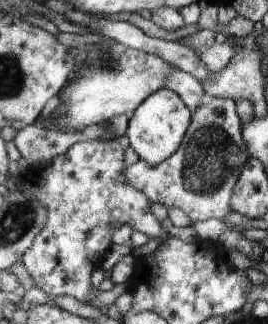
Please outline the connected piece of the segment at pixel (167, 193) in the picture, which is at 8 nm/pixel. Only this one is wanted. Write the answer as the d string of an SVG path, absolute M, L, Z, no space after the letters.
M210 98L204 105L192 111L192 122L187 135L175 154L157 166L151 166L148 162L139 160L125 167L123 177L129 185L145 193L145 197L153 201L153 204L160 203L166 208L181 209L192 222L215 218L229 226L226 215L235 212L232 205L233 189L250 158L248 146L245 145L243 120L237 114L236 102L233 99Z

